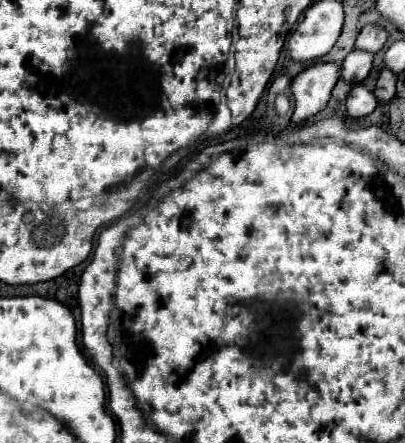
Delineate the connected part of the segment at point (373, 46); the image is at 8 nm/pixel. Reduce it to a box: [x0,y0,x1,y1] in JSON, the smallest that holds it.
[355,25,389,53]

